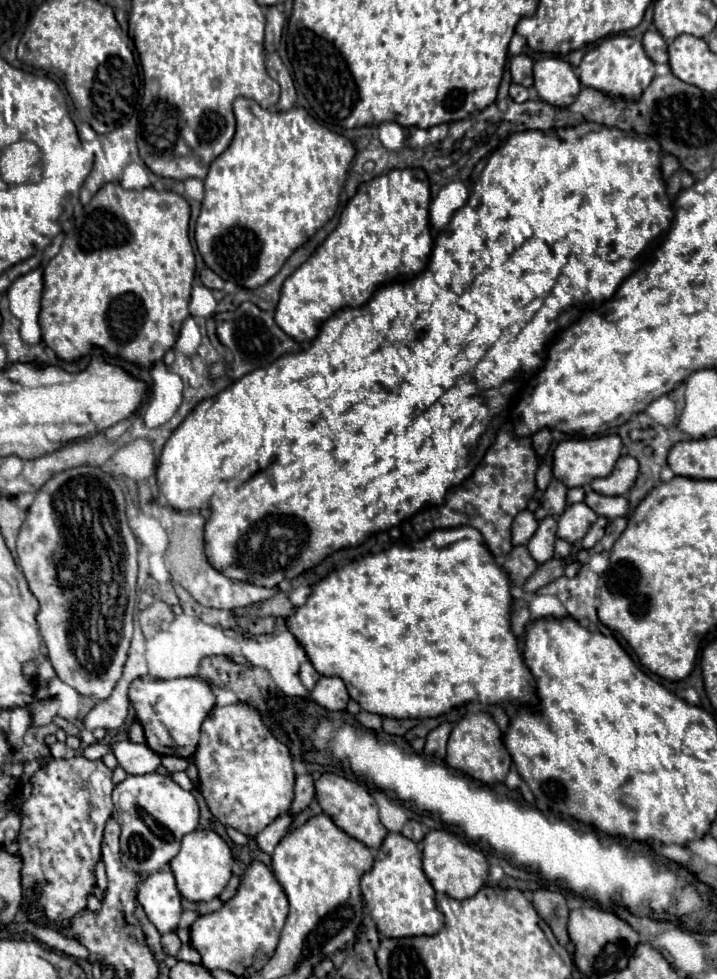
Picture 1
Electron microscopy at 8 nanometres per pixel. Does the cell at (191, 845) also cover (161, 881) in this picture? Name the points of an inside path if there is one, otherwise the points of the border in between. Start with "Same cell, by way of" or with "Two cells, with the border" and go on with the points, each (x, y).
Two cells, with the border (171, 871), (174, 873), (176, 886), (178, 887), (178, 890), (180, 891), (180, 894), (183, 896), (183, 898)

